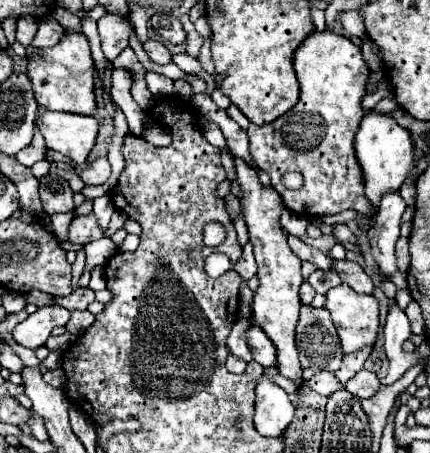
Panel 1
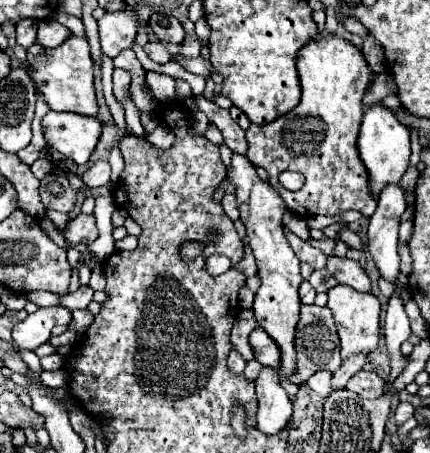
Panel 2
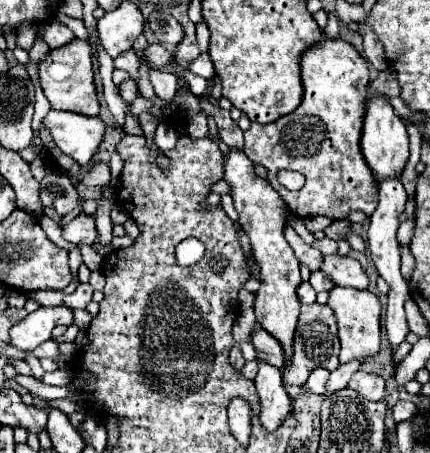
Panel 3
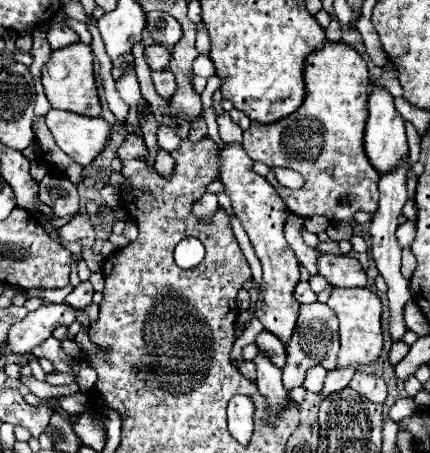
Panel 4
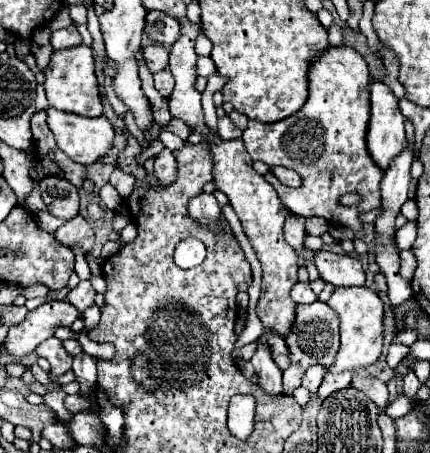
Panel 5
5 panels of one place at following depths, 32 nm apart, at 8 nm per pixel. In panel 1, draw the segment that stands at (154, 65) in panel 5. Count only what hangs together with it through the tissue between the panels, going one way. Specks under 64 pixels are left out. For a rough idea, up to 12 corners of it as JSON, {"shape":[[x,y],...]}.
{"shape":[[148,40],[144,50],[154,62],[168,64],[172,54],[162,42]]}

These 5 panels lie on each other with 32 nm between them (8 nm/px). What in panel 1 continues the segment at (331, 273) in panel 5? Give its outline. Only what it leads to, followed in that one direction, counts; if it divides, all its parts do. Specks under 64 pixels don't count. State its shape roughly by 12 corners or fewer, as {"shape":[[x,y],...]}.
{"shape":[[332,260],[332,272],[360,294],[372,294],[372,280],[360,264]]}

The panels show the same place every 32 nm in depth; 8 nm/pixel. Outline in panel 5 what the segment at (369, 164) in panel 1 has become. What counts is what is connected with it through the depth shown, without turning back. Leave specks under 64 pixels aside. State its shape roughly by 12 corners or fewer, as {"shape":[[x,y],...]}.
{"shape":[[370,84],[368,150],[380,168],[404,146],[398,98]]}

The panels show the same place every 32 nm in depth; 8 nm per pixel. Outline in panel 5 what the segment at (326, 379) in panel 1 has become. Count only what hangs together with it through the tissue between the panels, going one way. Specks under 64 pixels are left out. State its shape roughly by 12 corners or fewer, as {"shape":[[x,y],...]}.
{"shape":[[320,366],[306,370],[302,386],[316,392],[322,378]]}

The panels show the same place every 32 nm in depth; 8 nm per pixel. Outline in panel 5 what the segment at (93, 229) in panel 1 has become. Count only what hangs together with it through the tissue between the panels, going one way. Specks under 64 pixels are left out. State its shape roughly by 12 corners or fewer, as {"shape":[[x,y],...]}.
{"shape":[[84,216],[64,222],[54,238],[88,254],[94,230]]}

